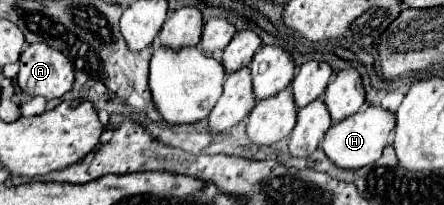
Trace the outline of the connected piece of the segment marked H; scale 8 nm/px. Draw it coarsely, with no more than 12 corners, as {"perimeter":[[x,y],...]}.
{"perimeter":[[368,107],[334,123],[322,149],[340,169],[374,165],[394,113]]}

